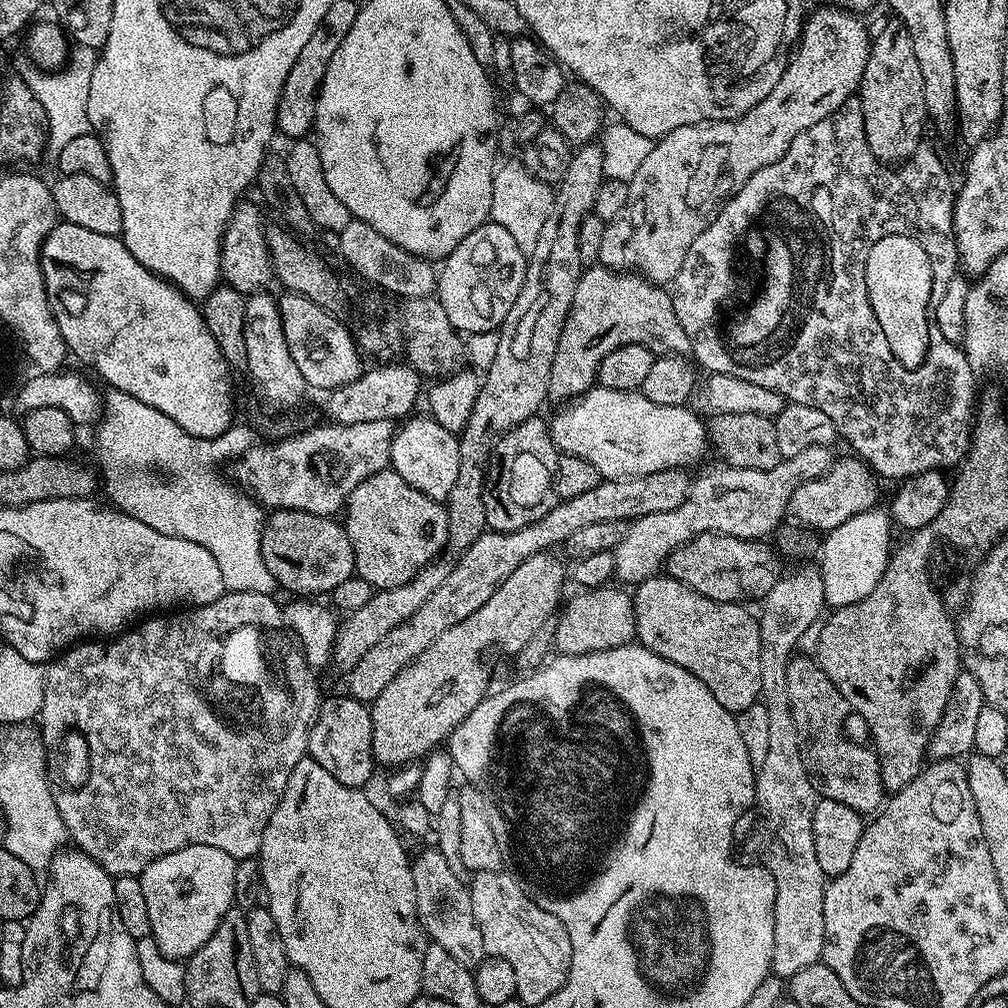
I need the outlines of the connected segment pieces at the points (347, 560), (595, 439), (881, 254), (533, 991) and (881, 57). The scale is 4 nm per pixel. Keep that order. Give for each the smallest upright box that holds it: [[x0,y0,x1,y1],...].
[[262,508,356,598],[551,386,706,480],[864,234,938,367],[471,871,572,1006],[858,22,930,166]]

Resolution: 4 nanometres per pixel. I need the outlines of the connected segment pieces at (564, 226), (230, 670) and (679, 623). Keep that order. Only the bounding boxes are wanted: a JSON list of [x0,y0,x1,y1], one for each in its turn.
[[330,142,606,674],[38,591,322,878],[634,574,762,714]]

